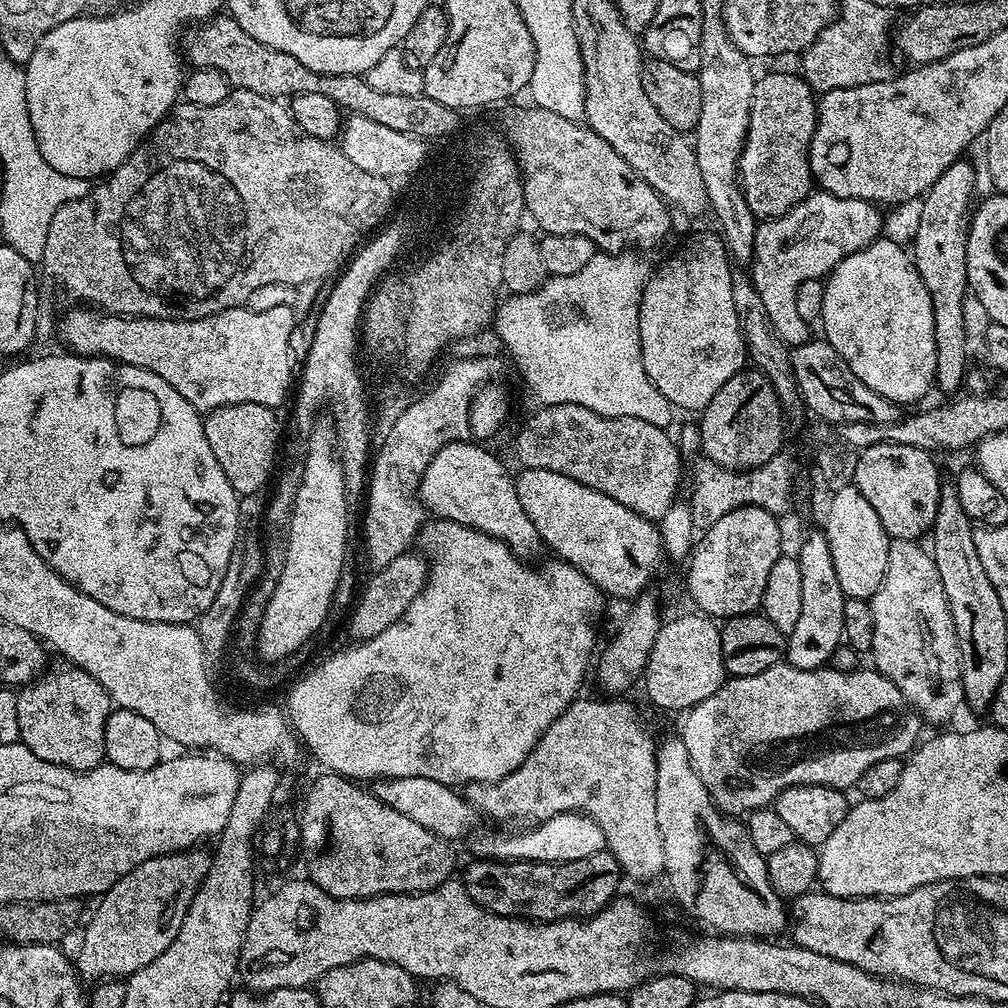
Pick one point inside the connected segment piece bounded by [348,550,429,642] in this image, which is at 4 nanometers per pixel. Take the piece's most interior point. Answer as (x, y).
(390, 590)

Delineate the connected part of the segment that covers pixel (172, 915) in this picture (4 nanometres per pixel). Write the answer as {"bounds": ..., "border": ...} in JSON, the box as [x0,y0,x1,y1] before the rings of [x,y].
{"bounds":[74,850,212,982],"border":[[[189,850],[187,852],[172,852],[168,856],[155,856],[142,866],[130,870],[130,874],[121,876],[119,882],[109,892],[99,897],[100,905],[96,913],[83,925],[84,937],[80,940],[80,953],[74,956],[77,973],[85,981],[99,982],[105,978],[127,978],[133,976],[142,966],[150,966],[170,942],[178,934],[182,922],[186,918],[186,910],[190,910],[190,902],[198,890],[198,886],[206,878],[212,865],[211,855],[206,851]]]}

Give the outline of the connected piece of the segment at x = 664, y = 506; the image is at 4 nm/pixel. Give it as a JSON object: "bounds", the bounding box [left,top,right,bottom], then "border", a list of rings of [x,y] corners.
{"bounds":[516,403,684,522],"border":[[[577,403],[543,405],[538,410],[516,438],[521,467],[552,470],[573,478],[653,522],[676,502],[676,478],[684,458],[665,429],[645,419],[599,415]]]}

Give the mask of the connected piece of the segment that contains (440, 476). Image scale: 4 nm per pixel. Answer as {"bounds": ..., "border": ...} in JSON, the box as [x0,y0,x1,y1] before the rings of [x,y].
{"bounds":[418,442,542,558],"border":[[[457,442],[442,446],[434,458],[426,466],[420,479],[418,499],[429,513],[445,520],[453,520],[456,524],[465,524],[467,528],[477,528],[487,536],[498,538],[515,556],[529,558],[542,548],[538,530],[534,530],[534,522],[526,518],[526,510],[522,510],[522,502],[518,502],[518,490],[513,473],[492,452],[487,452],[479,443]]]}

